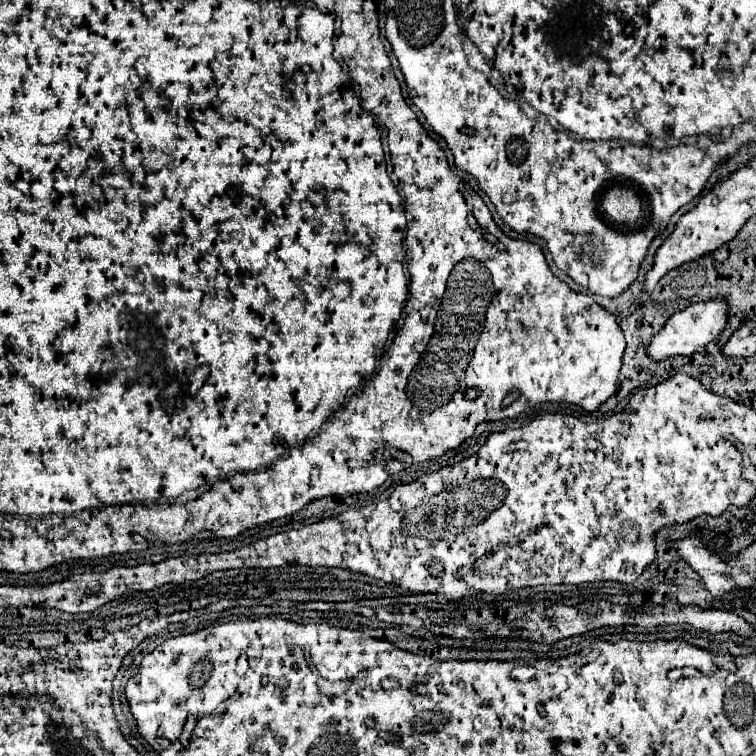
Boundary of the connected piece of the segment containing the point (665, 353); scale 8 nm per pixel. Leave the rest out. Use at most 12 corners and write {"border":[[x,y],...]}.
{"border":[[726,296],[676,312],[648,346],[656,362],[720,336]]}

